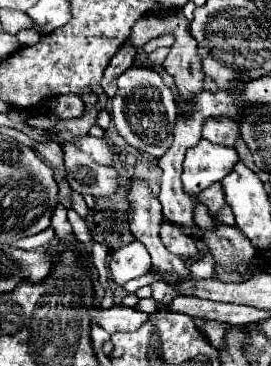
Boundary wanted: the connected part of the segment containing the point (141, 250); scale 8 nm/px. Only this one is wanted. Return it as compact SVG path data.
M134 241L134 243L126 243L112 255L110 277L118 285L124 285L130 279L146 275L150 271L150 267L152 267L152 263L150 263L150 253L148 253L146 245L140 241Z

